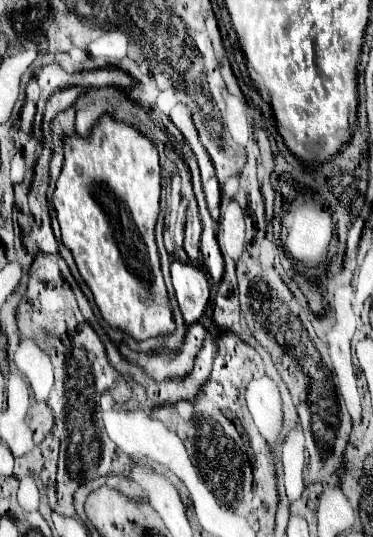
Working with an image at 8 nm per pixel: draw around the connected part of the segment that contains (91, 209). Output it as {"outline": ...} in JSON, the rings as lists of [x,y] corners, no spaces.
{"outline":[[[100,117],[98,123],[92,127],[90,135],[80,135],[80,133],[72,133],[64,137],[64,165],[62,165],[62,173],[56,181],[56,191],[52,197],[54,209],[56,209],[56,217],[60,223],[60,231],[62,231],[62,243],[70,249],[70,253],[74,255],[74,261],[78,265],[78,271],[82,275],[82,279],[86,281],[86,285],[90,287],[90,291],[94,293],[94,301],[104,317],[104,321],[114,327],[114,329],[122,329],[126,333],[130,333],[136,341],[144,341],[150,337],[160,337],[166,333],[174,331],[174,315],[172,315],[172,305],[168,299],[168,291],[162,279],[162,271],[160,271],[160,259],[158,259],[158,249],[156,249],[156,241],[154,241],[154,225],[156,225],[156,217],[158,217],[158,201],[160,201],[160,163],[158,163],[158,153],[156,153],[156,145],[152,145],[152,141],[148,141],[138,129],[132,129],[132,125],[126,125],[124,121],[112,121],[112,117]]]}

